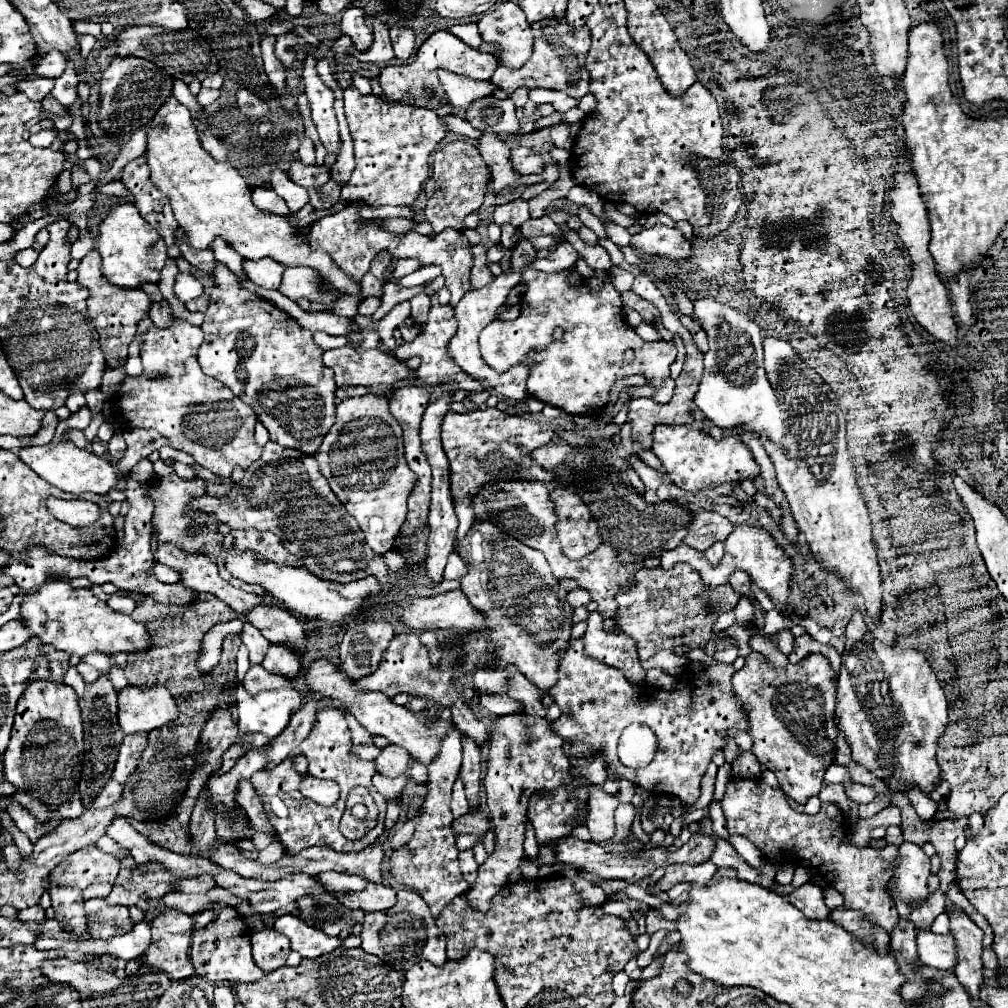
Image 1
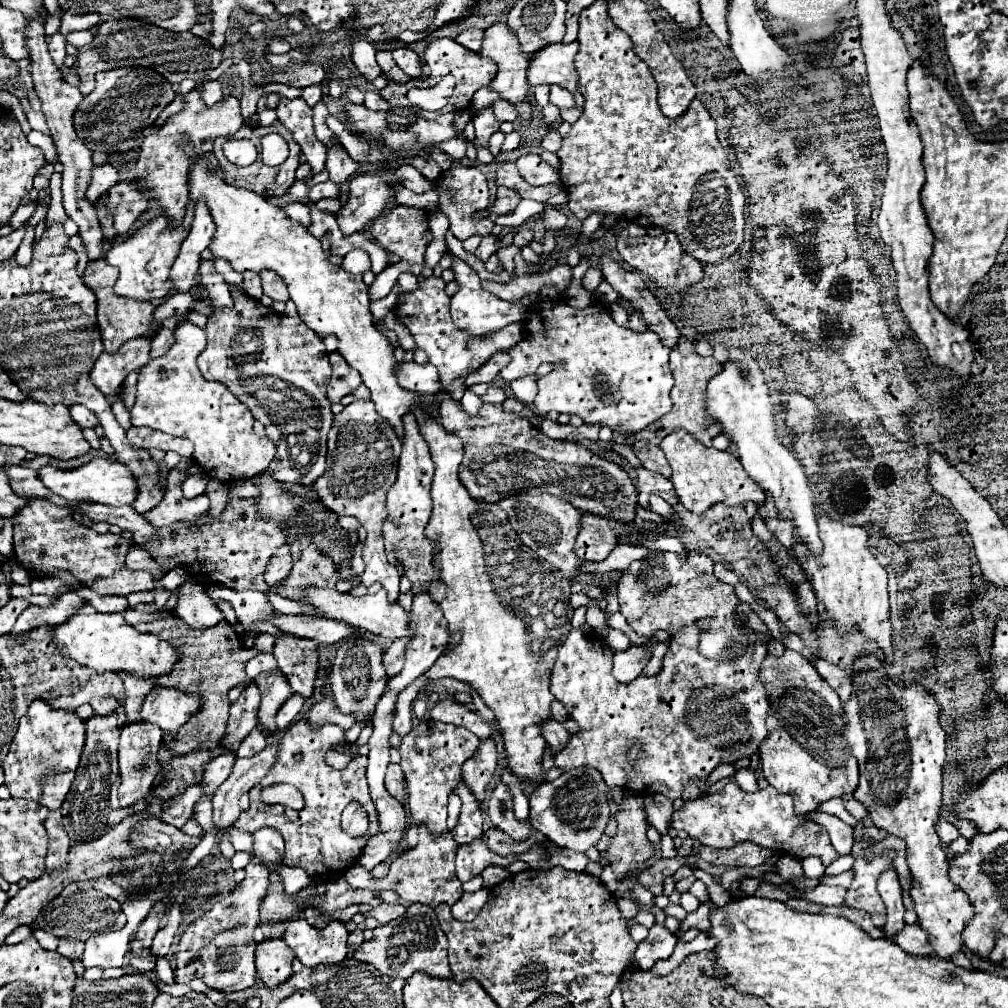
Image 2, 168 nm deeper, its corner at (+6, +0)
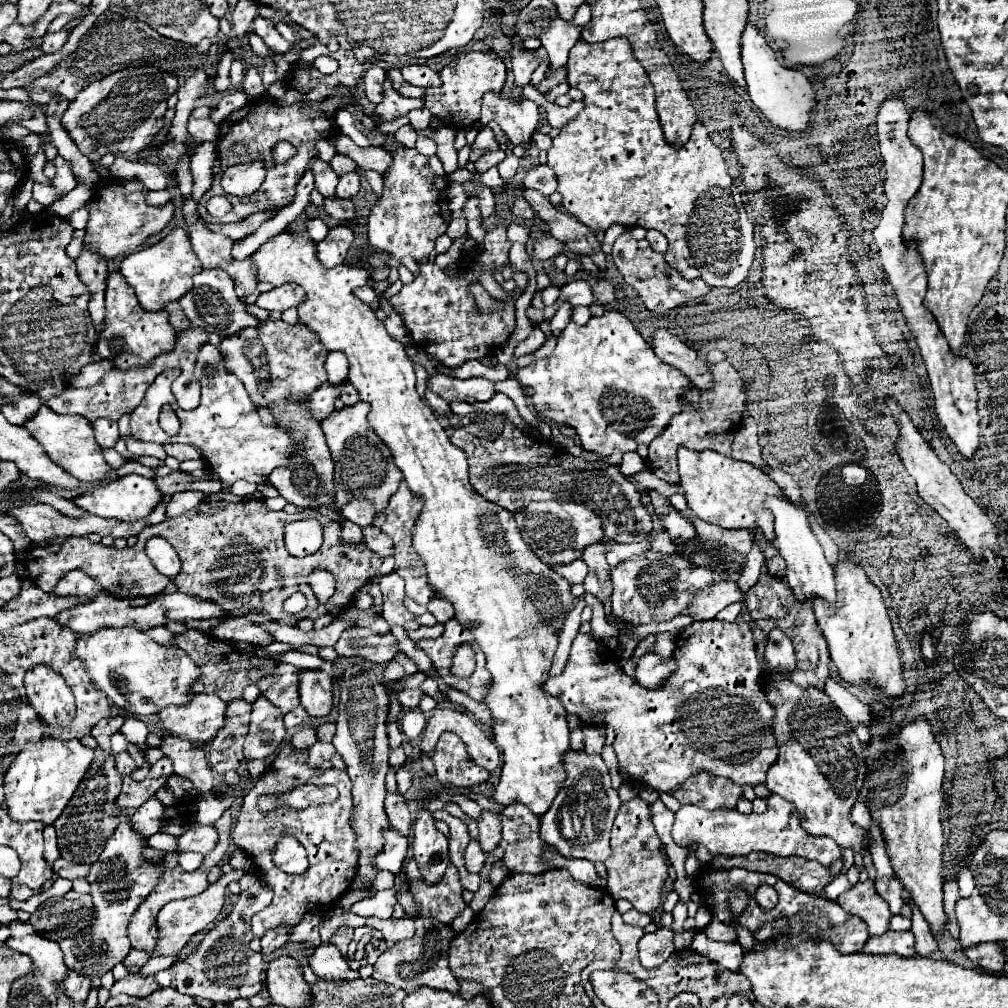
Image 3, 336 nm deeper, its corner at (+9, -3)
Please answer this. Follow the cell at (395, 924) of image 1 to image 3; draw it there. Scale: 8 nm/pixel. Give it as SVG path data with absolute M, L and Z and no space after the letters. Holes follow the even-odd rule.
M416 919L414 937L406 941L398 941L386 951L382 951L378 961L374 963L372 977L384 983L390 983L398 989L404 989L406 993L412 993L412 989L422 985L458 993L458 981L448 967L448 939L452 941L452 937L454 937L454 931L450 929L450 925L444 925L432 919Z

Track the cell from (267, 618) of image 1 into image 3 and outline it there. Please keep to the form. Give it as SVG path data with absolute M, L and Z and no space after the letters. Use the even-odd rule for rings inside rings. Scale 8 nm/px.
M300 669L298 673L300 705L312 717L328 715L332 709L332 677L322 669Z

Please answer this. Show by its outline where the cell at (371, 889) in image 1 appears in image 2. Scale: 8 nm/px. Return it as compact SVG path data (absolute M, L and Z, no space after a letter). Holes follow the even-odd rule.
M383 902L383 904L379 904L379 906L370 906L368 904L359 904L359 909L361 913L365 916L373 916L380 924L384 925L387 922L391 922L391 920L397 920L397 918L401 918L403 916L403 912L407 910L405 906L401 906L401 904L387 904L387 902Z

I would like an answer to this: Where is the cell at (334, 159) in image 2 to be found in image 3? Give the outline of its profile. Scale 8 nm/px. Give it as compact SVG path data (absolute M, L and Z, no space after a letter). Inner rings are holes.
M356 171L344 173L338 177L336 197L352 197L358 193L358 189L360 189L360 175Z

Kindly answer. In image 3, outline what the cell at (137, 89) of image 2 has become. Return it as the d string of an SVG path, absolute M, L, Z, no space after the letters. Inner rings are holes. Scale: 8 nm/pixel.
M142 67L140 73L134 73L134 69L124 69L94 81L80 91L66 109L62 123L78 145L80 153L84 153L94 165L106 153L124 157L128 161L140 161L142 151L162 129L166 101L176 89L178 81L160 69Z

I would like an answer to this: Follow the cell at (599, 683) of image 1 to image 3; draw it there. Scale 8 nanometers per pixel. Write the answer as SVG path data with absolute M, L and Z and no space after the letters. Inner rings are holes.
M742 613L732 623L696 621L680 633L672 657L676 661L676 671L658 689L644 689L620 669L616 653L608 645L596 641L592 635L578 633L564 671L556 677L548 677L544 691L558 697L568 713L594 725L612 727L616 733L612 747L618 755L620 771L632 777L638 785L652 787L660 793L672 793L688 777L700 771L728 777L738 785L754 787L764 783L766 769L776 761L778 749L772 733L774 709L760 687L760 663L750 623Z

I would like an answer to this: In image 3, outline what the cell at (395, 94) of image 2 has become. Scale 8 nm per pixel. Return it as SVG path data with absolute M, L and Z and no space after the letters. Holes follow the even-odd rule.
M464 53L460 61L448 63L442 71L442 85L434 89L432 97L424 97L424 107L432 113L442 117L446 127L466 129L480 119L480 101L486 91L502 91L506 79L506 67L496 53Z

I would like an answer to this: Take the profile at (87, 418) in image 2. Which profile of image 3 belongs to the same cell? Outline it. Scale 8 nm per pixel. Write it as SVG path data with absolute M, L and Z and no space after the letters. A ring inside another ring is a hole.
M96 419L96 421L92 421L92 427L94 427L94 437L100 447L114 447L114 443L120 439L118 423L114 423L114 421Z

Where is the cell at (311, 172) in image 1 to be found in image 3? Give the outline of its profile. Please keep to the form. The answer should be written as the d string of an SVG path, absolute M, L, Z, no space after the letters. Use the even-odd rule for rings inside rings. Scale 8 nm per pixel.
M324 197L324 211L338 221L350 221L356 217L354 203L350 199L340 199L340 197Z

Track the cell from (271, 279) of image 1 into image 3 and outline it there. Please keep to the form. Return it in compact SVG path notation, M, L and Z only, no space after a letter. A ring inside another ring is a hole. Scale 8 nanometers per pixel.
M284 283L280 287L274 287L272 291L260 293L256 299L256 305L268 311L286 311L288 307L296 307L304 299L304 291L298 285Z

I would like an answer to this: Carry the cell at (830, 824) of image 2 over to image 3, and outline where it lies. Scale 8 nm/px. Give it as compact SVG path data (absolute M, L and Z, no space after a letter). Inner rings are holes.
M838 873L830 883L828 883L828 887L822 891L824 893L824 897L826 899L838 899L842 893L846 893L848 889L850 889L852 885L848 883L848 877L846 877L846 873Z

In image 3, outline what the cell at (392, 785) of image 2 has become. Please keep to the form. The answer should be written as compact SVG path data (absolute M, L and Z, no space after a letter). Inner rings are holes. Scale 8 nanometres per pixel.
M388 791L384 807L386 807L386 815L388 815L390 825L408 837L410 825L412 825L412 811L410 811L408 801L398 791L394 791L394 793Z

